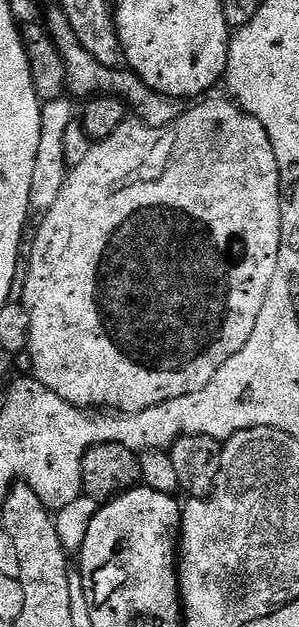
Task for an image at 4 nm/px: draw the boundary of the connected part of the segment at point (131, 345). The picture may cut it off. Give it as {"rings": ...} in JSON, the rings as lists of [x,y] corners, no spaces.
{"rings":[[[226,99],[226,101],[204,101],[197,103],[202,103],[202,105],[197,105],[194,109],[192,106],[179,119],[175,119],[175,123],[171,123],[167,127],[151,127],[136,119],[125,120],[110,137],[89,147],[93,149],[87,150],[85,158],[74,169],[72,166],[68,170],[62,190],[59,191],[59,197],[55,200],[54,205],[46,210],[40,218],[42,219],[41,226],[37,229],[37,238],[33,241],[33,250],[30,251],[29,255],[27,253],[29,270],[27,271],[26,291],[23,300],[24,307],[29,312],[31,319],[31,335],[29,336],[27,357],[33,360],[32,376],[36,377],[39,383],[43,383],[43,387],[47,387],[52,393],[59,395],[59,399],[71,403],[76,409],[138,413],[139,411],[147,411],[147,407],[155,407],[164,401],[179,399],[183,395],[191,395],[195,391],[203,391],[203,387],[207,387],[207,383],[211,383],[211,379],[215,379],[215,371],[219,371],[219,367],[223,367],[223,363],[227,363],[227,359],[231,359],[236,353],[243,351],[247,339],[251,339],[251,331],[255,331],[255,323],[259,323],[259,311],[263,311],[263,303],[267,299],[271,279],[275,279],[275,271],[279,263],[279,251],[281,250],[281,202],[283,200],[281,172],[277,166],[277,156],[273,150],[271,139],[267,135],[267,131],[263,129],[263,123],[259,123],[259,119],[255,119],[250,113],[246,113],[240,105],[229,99]]]}

